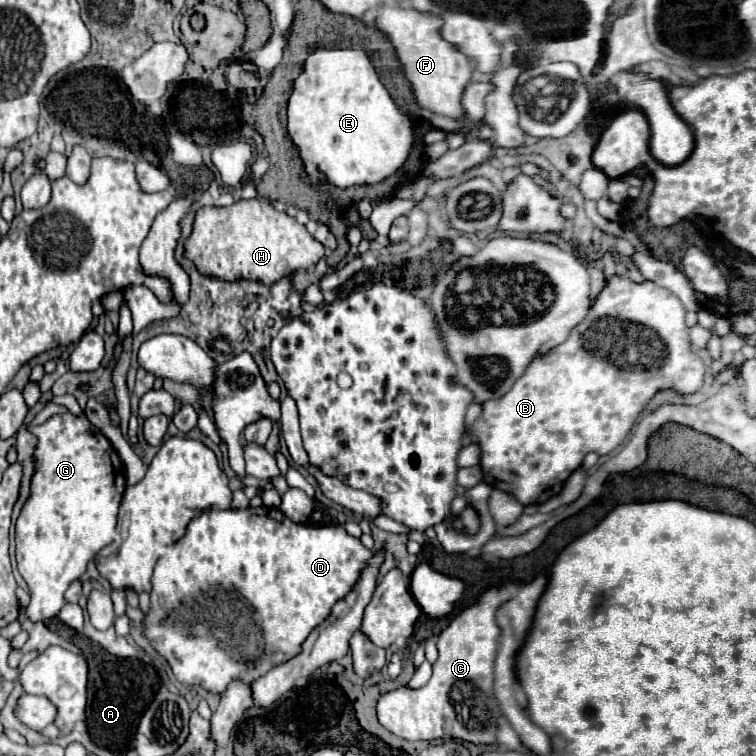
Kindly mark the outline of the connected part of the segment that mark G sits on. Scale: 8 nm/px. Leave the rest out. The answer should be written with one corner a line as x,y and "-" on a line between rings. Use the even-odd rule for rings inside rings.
59,413
47,423
33,427
37,435
35,445
35,473
31,477
29,497
17,517
17,569
27,581
31,603
27,605
27,617
31,621
43,621
55,617
65,605
67,587
87,571
87,563
113,541
119,501
125,493
125,471
117,451
101,435
101,431
87,419
85,413

